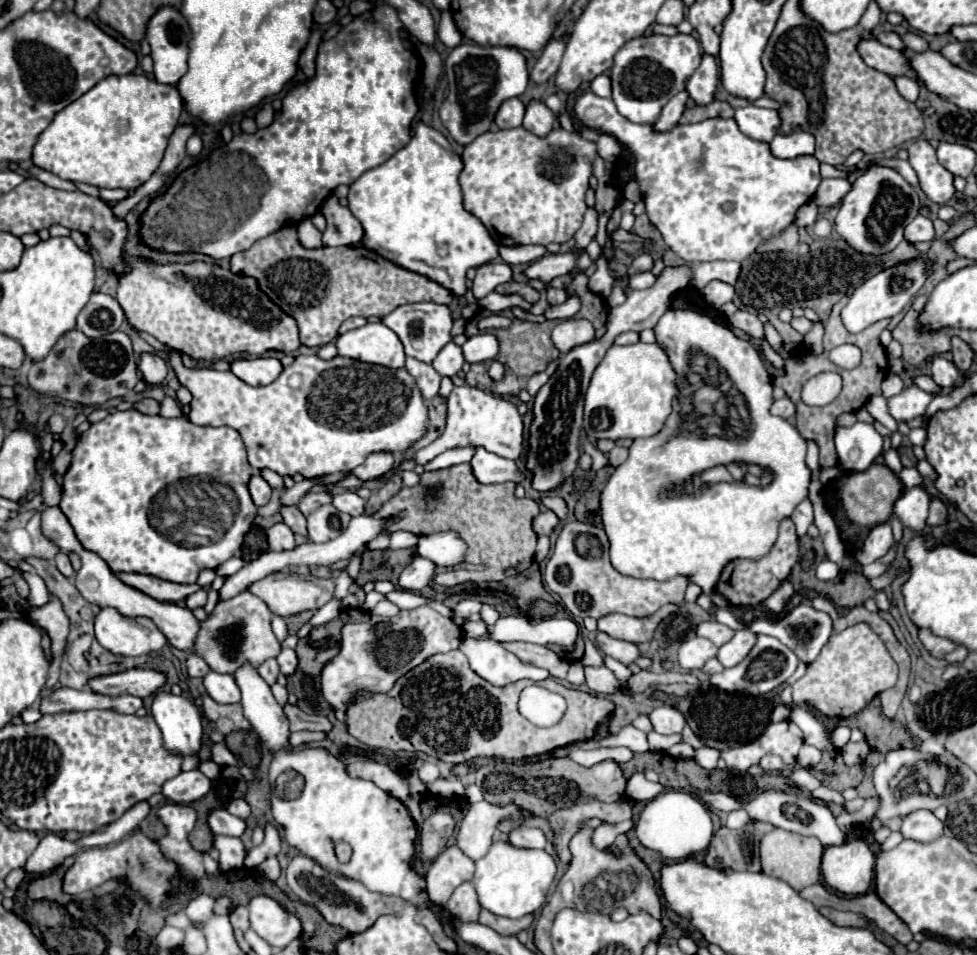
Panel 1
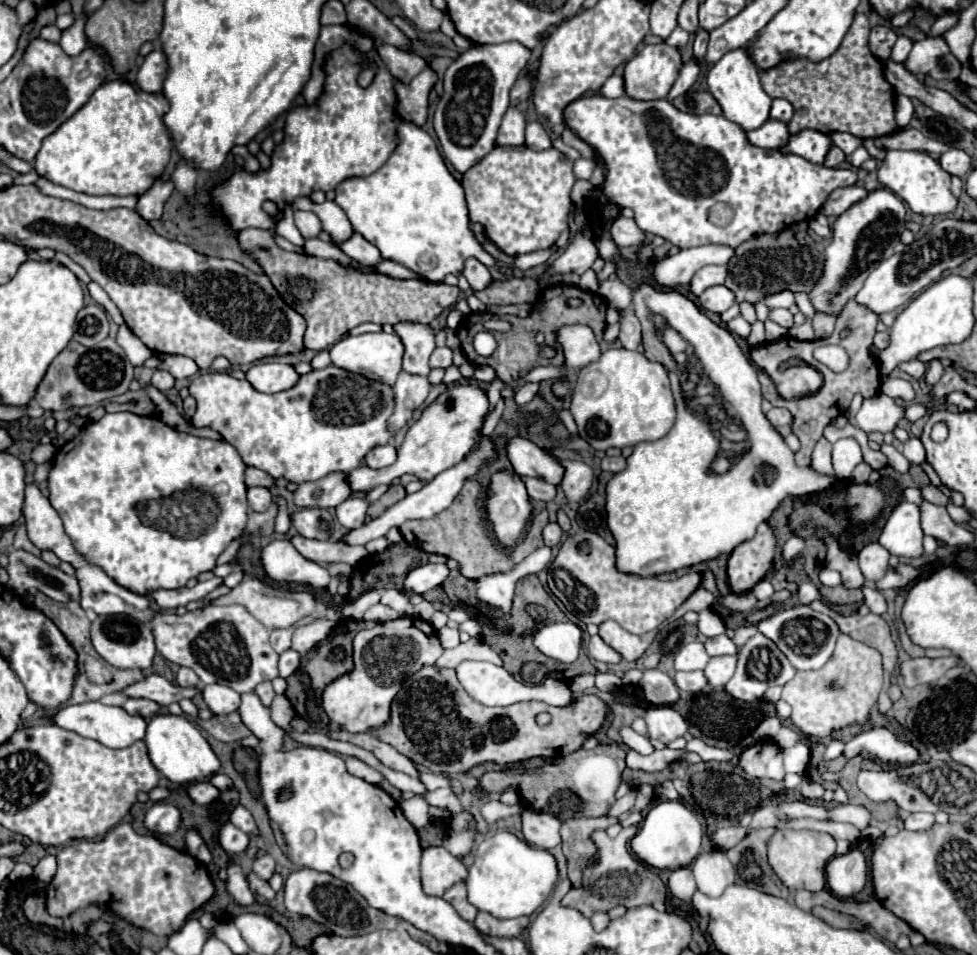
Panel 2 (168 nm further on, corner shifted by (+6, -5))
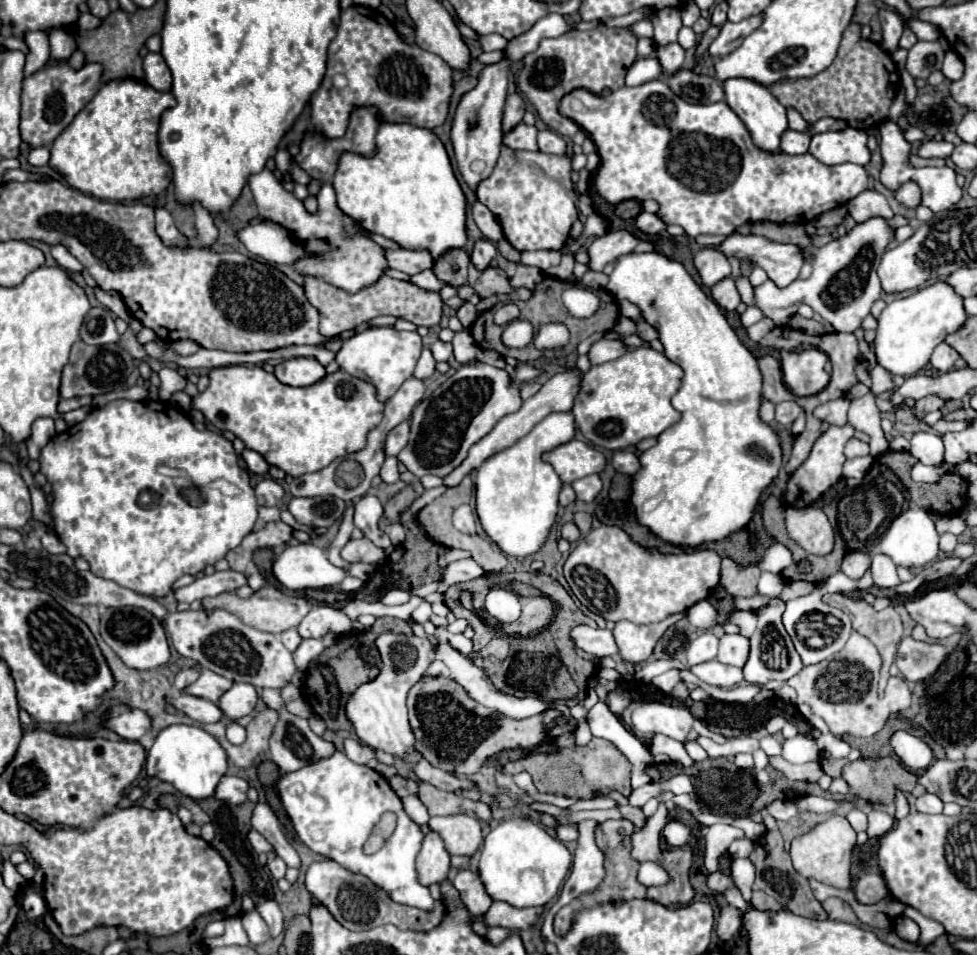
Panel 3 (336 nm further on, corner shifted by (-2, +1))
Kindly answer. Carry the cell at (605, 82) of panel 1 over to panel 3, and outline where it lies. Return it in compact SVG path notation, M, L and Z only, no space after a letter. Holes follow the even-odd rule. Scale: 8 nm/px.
M644 57L644 59L638 59L634 61L634 65L628 69L628 75L626 75L626 85L628 87L636 87L636 85L642 85L646 81L652 81L652 79L658 79L662 73L662 65L658 65L658 57Z

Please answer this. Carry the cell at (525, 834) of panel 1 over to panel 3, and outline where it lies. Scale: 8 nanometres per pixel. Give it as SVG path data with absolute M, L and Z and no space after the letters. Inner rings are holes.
M562 825L562 827L556 829L556 833L558 833L558 839L564 841L564 843L578 839L578 829L572 827L572 825Z

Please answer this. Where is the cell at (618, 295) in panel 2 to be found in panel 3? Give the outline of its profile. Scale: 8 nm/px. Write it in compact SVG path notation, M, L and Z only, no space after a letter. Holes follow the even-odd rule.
M620 301L618 303L618 309L620 309L620 315L624 315L624 317L628 317L632 321L642 319L642 311L634 303L630 303L630 301Z

